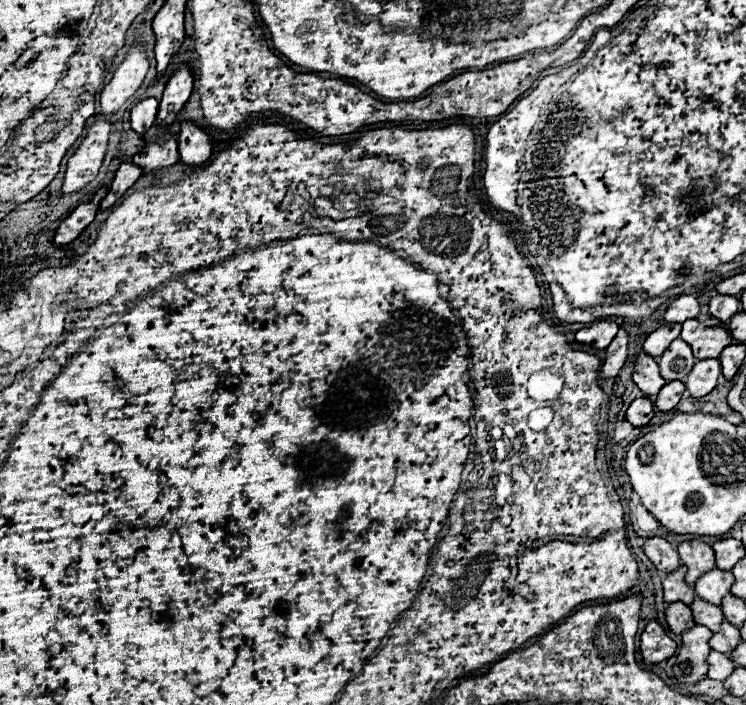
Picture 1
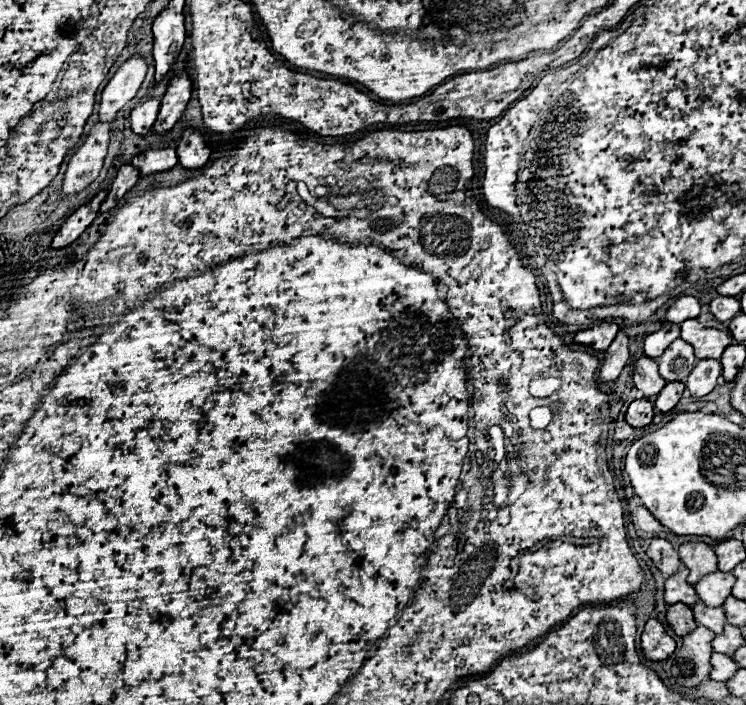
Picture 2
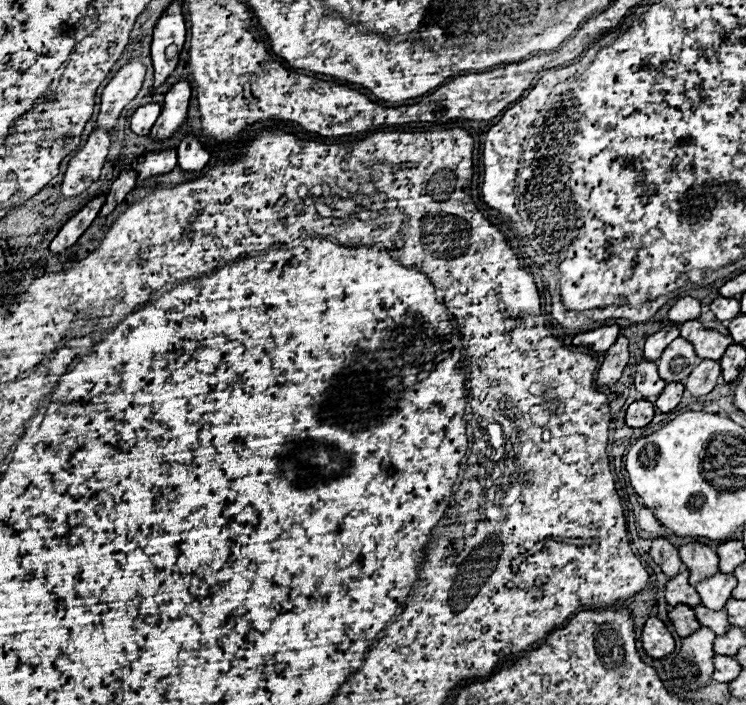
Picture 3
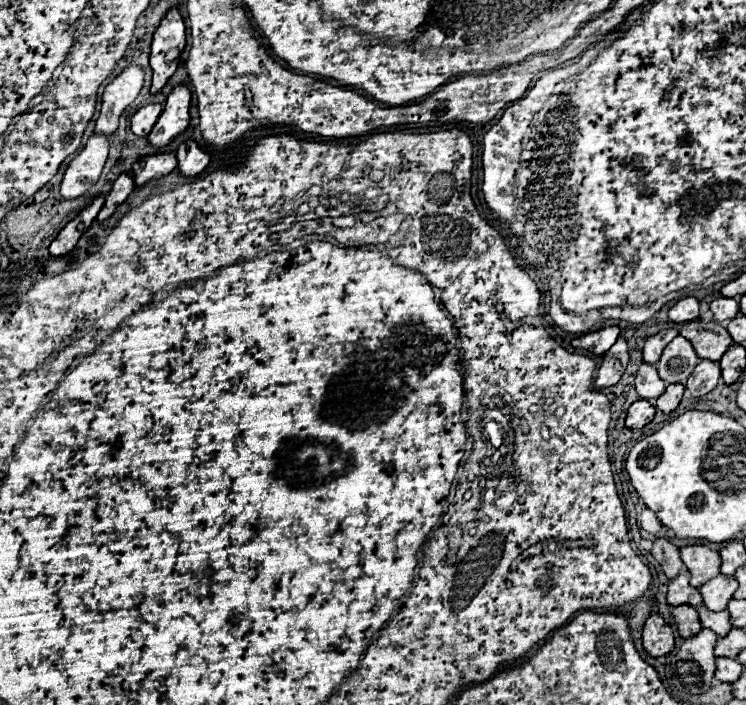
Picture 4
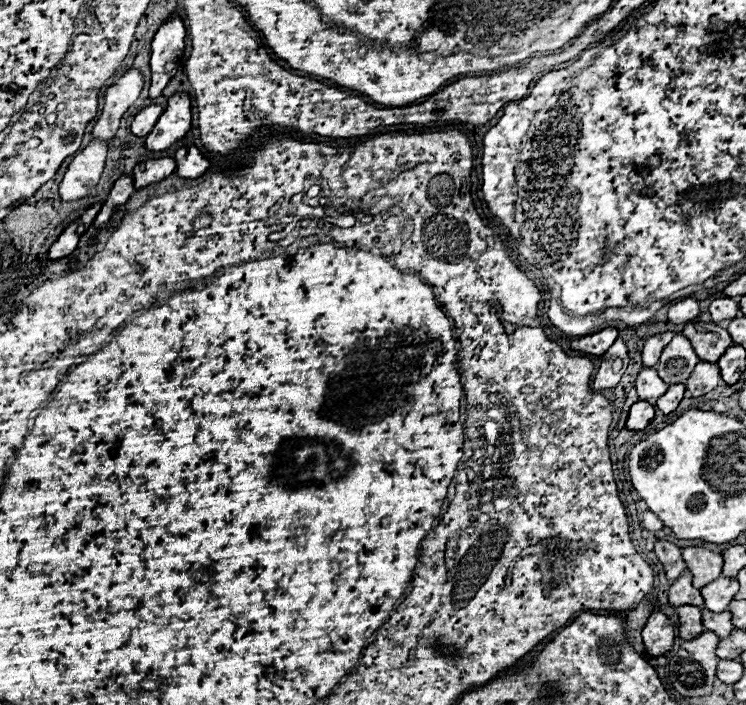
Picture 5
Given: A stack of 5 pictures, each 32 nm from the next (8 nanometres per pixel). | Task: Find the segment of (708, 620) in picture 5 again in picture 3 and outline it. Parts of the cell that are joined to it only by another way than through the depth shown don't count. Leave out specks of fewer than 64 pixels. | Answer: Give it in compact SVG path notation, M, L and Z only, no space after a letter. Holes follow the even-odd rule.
M694 606L696 618L700 622L700 626L706 626L710 630L714 630L716 634L724 634L726 626L728 626L728 614L726 610L708 610L706 606Z

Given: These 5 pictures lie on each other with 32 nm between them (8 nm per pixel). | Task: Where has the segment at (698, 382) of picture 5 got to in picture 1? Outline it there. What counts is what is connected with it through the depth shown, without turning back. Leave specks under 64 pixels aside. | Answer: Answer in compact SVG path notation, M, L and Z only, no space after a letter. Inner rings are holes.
M716 358L698 360L692 368L692 372L688 374L686 388L694 398L706 396L716 388L716 380L718 380L720 374L722 374L722 366Z

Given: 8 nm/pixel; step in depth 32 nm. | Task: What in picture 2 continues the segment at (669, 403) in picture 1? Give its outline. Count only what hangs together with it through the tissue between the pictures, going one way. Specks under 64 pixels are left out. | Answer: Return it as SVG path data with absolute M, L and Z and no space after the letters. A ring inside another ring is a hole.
M668 382L664 386L664 390L660 390L654 406L658 410L662 410L662 412L670 412L678 404L678 400L682 398L682 392L684 392L684 384L682 382Z

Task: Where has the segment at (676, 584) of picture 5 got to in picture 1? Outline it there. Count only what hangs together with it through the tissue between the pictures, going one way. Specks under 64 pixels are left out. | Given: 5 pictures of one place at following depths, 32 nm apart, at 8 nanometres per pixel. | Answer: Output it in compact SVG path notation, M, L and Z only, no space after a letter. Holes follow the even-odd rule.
M678 566L674 572L670 572L664 580L662 580L662 586L664 586L664 600L666 602L684 602L684 604L692 604L694 600L694 590L688 588L688 584L684 582L684 576L686 576L686 566Z

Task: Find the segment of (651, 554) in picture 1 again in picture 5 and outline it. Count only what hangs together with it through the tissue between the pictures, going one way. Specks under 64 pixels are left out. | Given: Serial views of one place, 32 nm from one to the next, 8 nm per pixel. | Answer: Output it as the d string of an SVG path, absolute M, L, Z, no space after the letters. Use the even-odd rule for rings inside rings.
M658 540L658 542L654 544L654 550L652 550L652 552L654 552L656 558L662 562L668 580L676 580L676 578L682 574L682 570L686 568L686 566L684 566L684 560L682 560L680 548L674 546L674 544L668 542L668 540Z

